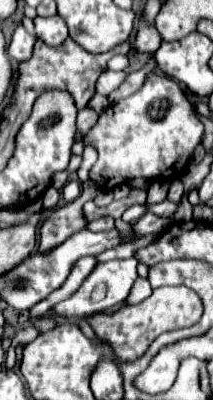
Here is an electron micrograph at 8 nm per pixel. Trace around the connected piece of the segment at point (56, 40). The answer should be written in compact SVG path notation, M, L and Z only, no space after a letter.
M52 16L52 18L34 18L34 26L36 26L36 34L38 38L48 44L48 46L62 46L64 40L68 38L68 28L64 24L64 20L60 16Z

